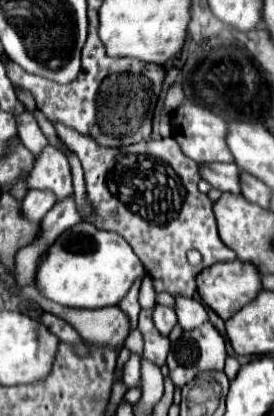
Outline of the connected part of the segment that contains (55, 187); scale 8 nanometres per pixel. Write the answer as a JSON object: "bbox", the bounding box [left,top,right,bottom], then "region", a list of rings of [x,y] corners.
{"bbox":[27,147,73,201],"region":[[[45,147],[41,157],[37,159],[31,175],[27,177],[29,189],[49,189],[55,193],[57,201],[63,201],[73,195],[73,183],[71,183],[71,167],[67,157],[55,149]]]}

